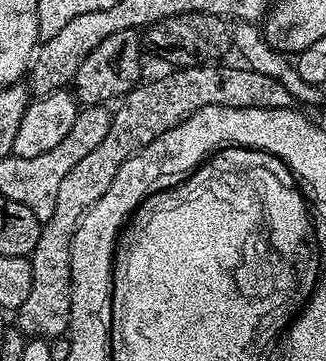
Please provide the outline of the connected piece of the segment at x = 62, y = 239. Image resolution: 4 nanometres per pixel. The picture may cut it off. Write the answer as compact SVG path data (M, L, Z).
M223 64L185 66L164 78L155 78L152 82L140 81L123 95L116 105L120 106L114 107L105 140L101 140L101 144L97 144L97 148L93 148L93 152L89 152L81 164L73 164L73 168L69 168L69 176L65 176L65 180L61 180L61 188L57 188L53 216L43 223L41 240L37 240L37 248L29 259L33 288L29 288L29 297L17 311L17 326L24 335L52 340L68 333L71 324L71 241L75 229L87 214L87 209L105 196L113 176L117 176L117 168L121 168L129 156L145 148L145 144L157 140L161 132L169 132L169 128L181 124L193 116L193 112L206 106L285 108L292 105L290 92L277 80L239 64L219 65Z

